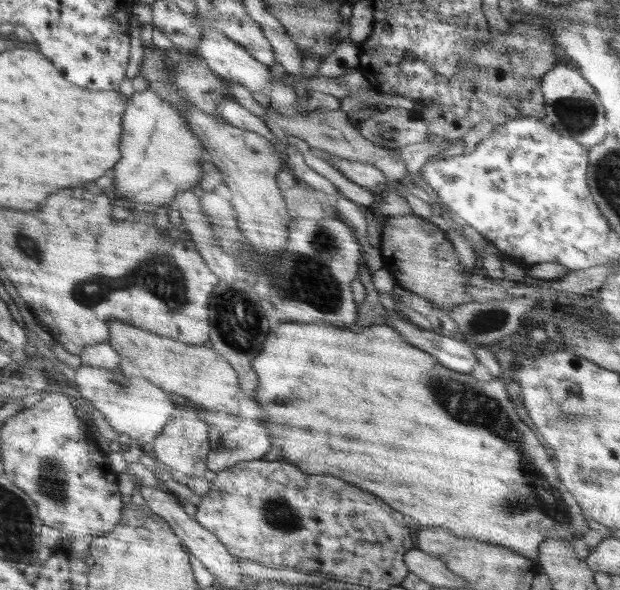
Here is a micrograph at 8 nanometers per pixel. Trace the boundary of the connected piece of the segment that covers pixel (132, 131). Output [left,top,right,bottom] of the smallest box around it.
[115,88,206,214]

